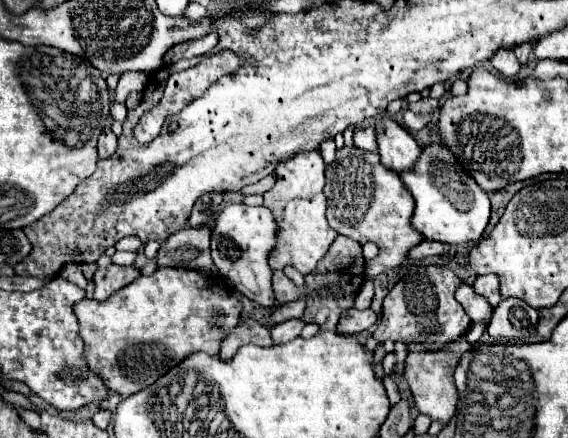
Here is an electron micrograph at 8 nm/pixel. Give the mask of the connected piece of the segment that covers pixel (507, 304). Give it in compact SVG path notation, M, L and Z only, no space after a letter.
M504 298L488 322L488 334L494 338L510 338L518 342L536 342L538 310L520 298Z

